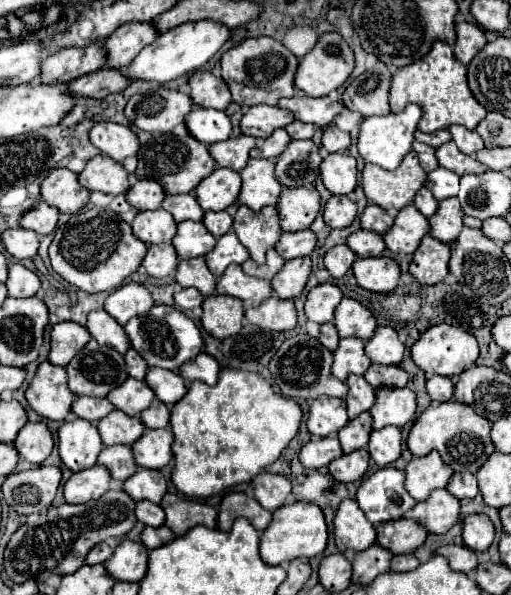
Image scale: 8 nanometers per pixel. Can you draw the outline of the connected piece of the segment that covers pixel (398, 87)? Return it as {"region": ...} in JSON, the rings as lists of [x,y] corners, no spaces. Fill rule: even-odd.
{"region":[[[434,41],[432,51],[428,51],[420,61],[414,61],[404,69],[390,71],[392,71],[390,111],[398,113],[406,107],[406,103],[416,103],[418,107],[422,107],[422,119],[418,123],[418,129],[422,133],[434,133],[438,129],[450,127],[452,123],[464,125],[466,129],[474,129],[488,113],[472,97],[466,83],[466,67],[454,57],[452,47],[444,41]]]}

